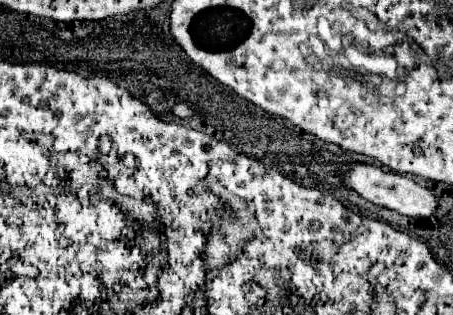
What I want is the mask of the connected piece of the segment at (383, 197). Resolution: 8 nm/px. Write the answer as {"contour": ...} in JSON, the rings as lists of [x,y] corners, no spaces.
{"contour":[[[353,164],[351,168],[351,176],[345,176],[345,184],[349,188],[353,188],[357,194],[361,194],[365,200],[385,206],[389,210],[395,210],[399,214],[405,216],[413,216],[413,218],[429,218],[435,210],[437,210],[437,198],[429,188],[419,186],[417,182],[413,182],[413,178],[401,176],[401,174],[391,174],[391,172],[383,172],[377,166],[369,166],[369,164]]]}

